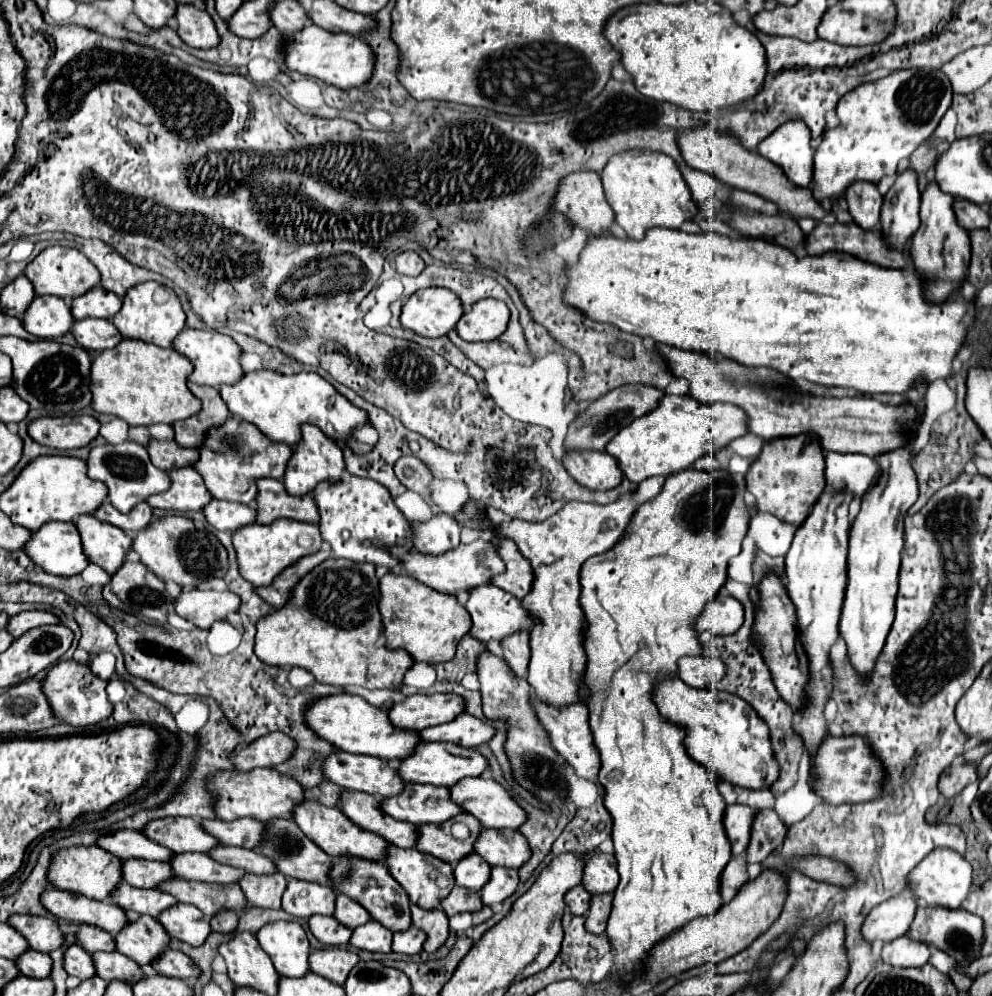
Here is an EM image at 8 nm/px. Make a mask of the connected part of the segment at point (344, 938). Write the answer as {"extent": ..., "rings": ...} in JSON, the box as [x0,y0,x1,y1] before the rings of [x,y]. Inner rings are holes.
{"extent":[309,915,351,947],"rings":[[[311,915],[309,917],[309,929],[315,935],[317,941],[323,945],[335,945],[335,947],[345,947],[351,937],[351,929],[341,925],[335,917],[325,917],[325,915]]]}

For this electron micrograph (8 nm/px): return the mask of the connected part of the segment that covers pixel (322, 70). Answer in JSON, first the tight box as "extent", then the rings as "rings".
{"extent":[285,23,375,91],"rings":[[[309,23],[303,31],[289,37],[285,45],[285,63],[291,71],[311,75],[323,83],[335,85],[343,91],[363,87],[375,69],[375,53],[361,39],[347,33],[327,33],[325,29]]]}

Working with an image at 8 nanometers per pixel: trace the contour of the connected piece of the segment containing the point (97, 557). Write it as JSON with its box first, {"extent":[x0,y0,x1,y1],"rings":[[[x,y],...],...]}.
{"extent":[77,515,133,575],"rings":[[[81,515],[77,519],[77,527],[83,539],[83,551],[87,551],[91,563],[103,567],[109,575],[115,575],[125,563],[125,555],[129,553],[133,539],[123,529],[107,525],[93,515]]]}

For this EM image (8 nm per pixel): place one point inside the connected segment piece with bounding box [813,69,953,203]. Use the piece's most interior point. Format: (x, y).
(881, 123)

